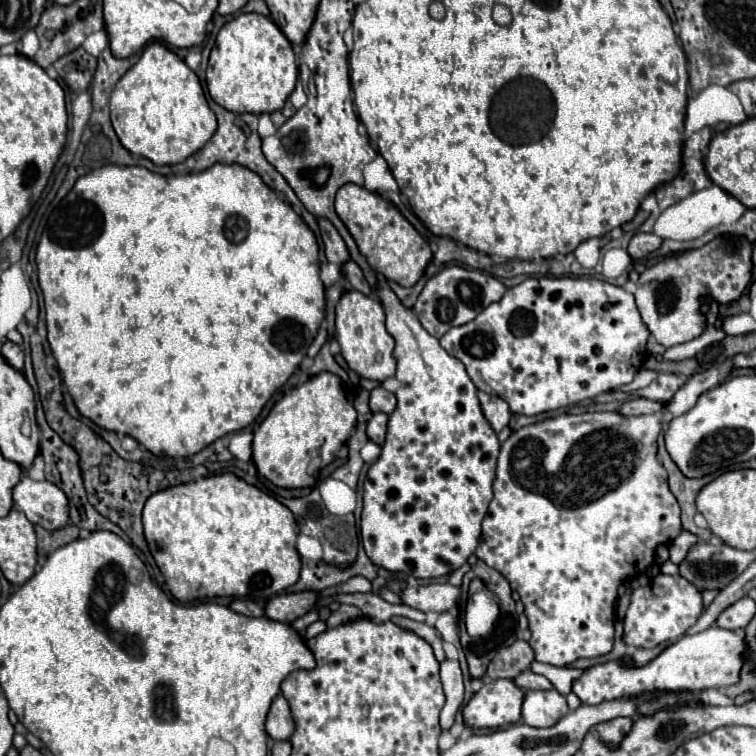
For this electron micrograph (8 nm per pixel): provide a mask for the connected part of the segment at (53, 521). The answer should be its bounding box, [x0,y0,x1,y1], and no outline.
[12,475,70,531]

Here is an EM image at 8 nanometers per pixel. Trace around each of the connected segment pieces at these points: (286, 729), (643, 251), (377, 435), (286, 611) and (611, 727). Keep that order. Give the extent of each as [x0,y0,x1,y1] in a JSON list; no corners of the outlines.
[[266,695,296,741],[628,233,662,259],[368,413,388,445],[266,591,318,623],[596,717,632,749]]

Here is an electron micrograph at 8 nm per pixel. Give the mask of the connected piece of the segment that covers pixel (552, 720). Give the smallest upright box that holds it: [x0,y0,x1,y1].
[522,691,568,727]

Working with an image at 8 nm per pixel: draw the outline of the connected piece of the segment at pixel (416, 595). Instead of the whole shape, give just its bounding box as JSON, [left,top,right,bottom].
[400,583,460,613]

